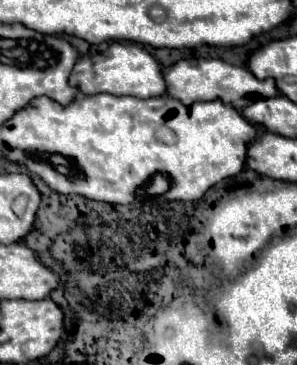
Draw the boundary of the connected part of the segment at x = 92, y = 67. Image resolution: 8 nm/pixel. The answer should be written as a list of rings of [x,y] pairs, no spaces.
[[[112,44],[108,50],[82,56],[74,64],[70,72],[70,86],[76,86],[82,94],[100,94],[108,92],[114,96],[136,96],[136,98],[152,98],[162,96],[166,92],[166,84],[162,78],[160,64],[140,46],[136,44]]]

